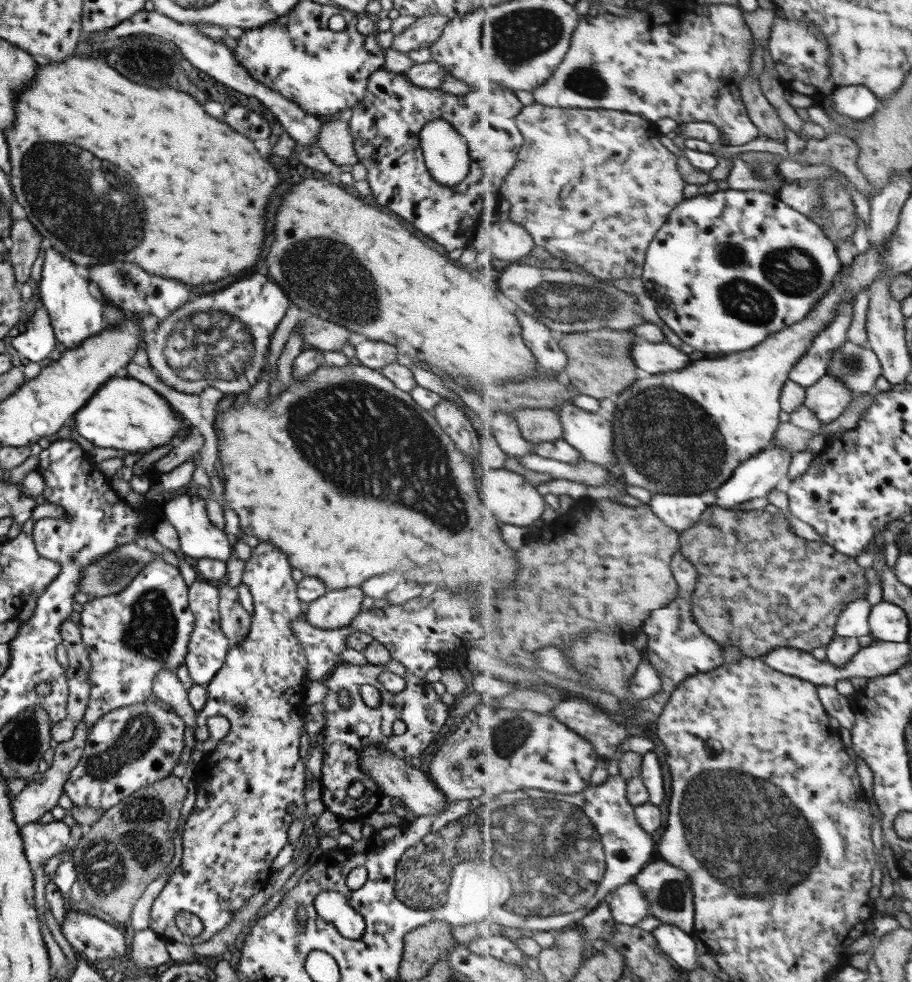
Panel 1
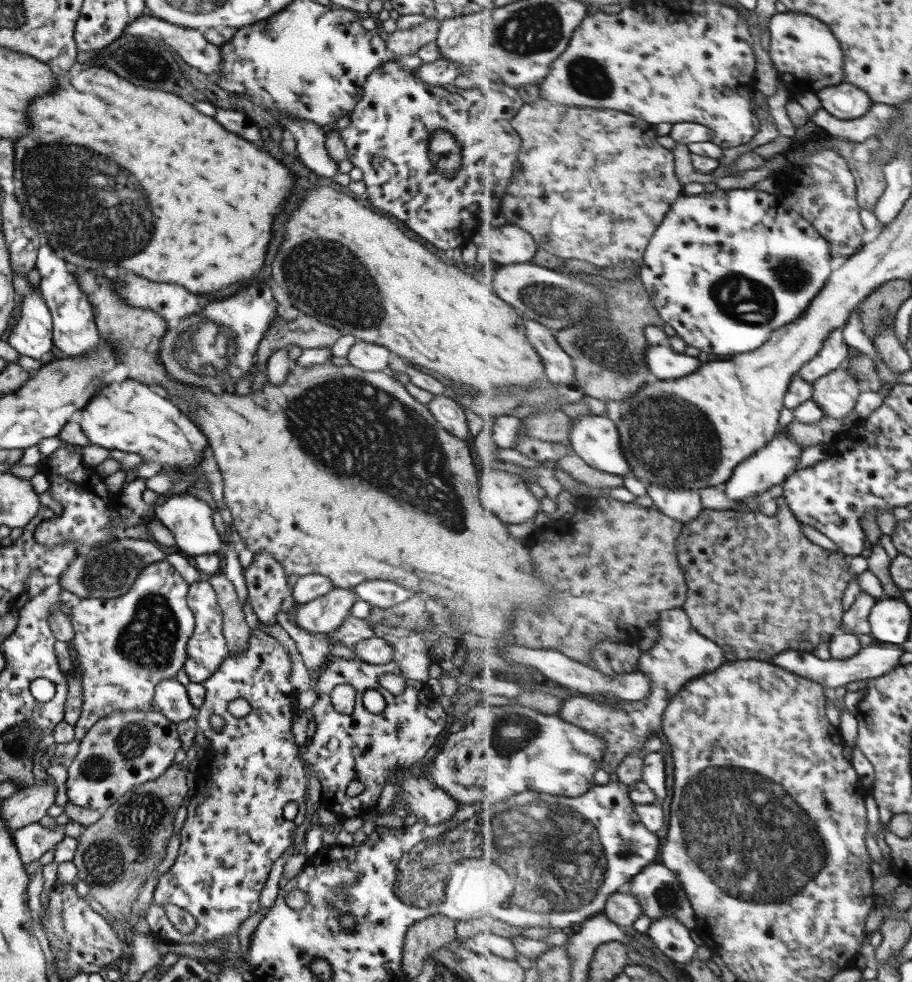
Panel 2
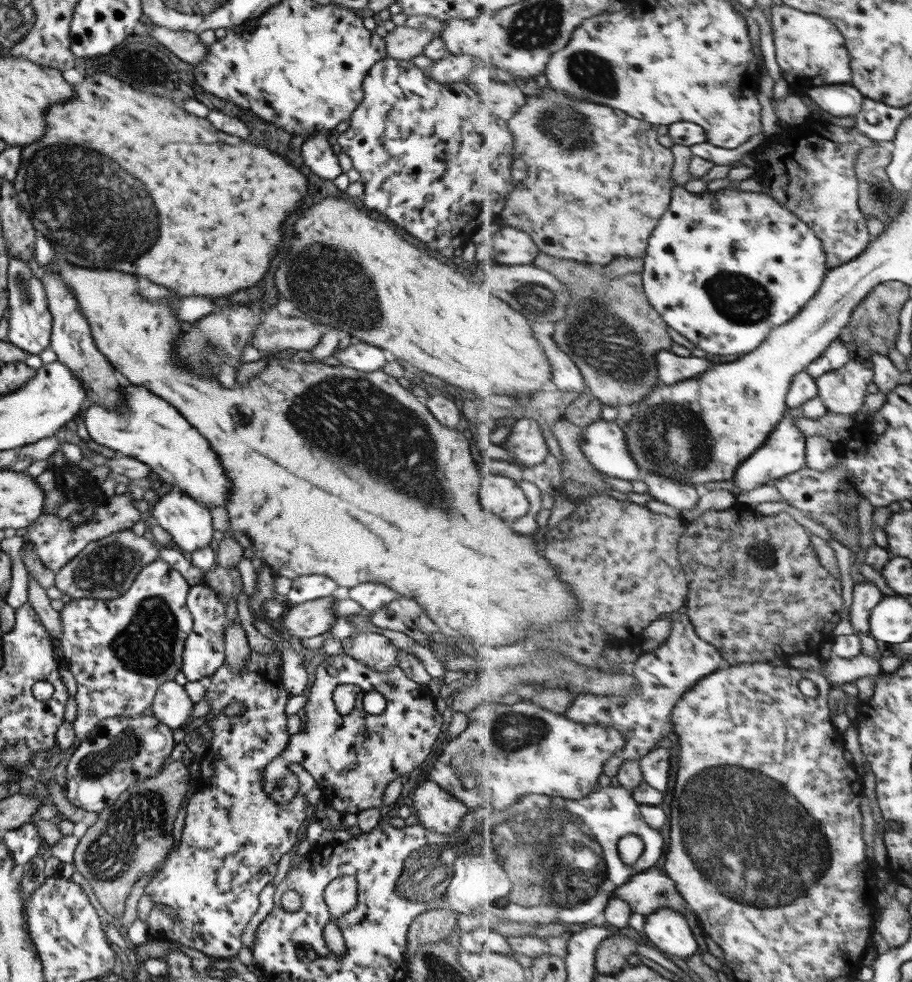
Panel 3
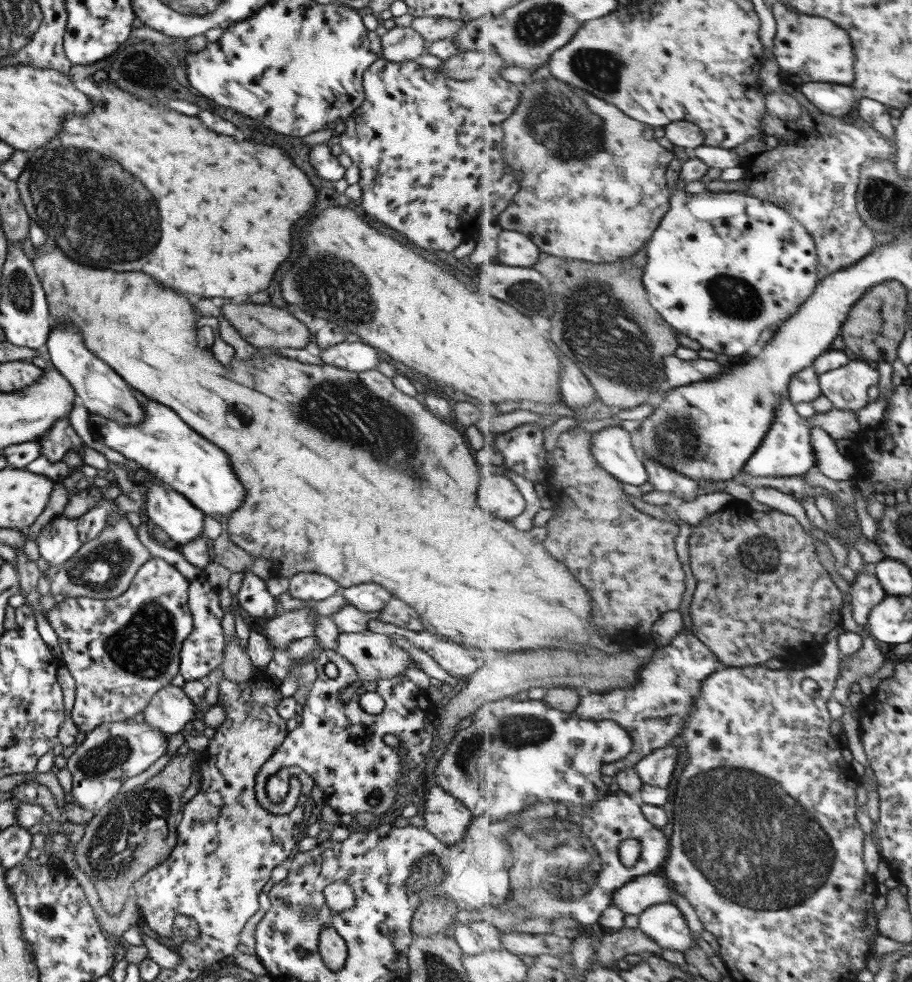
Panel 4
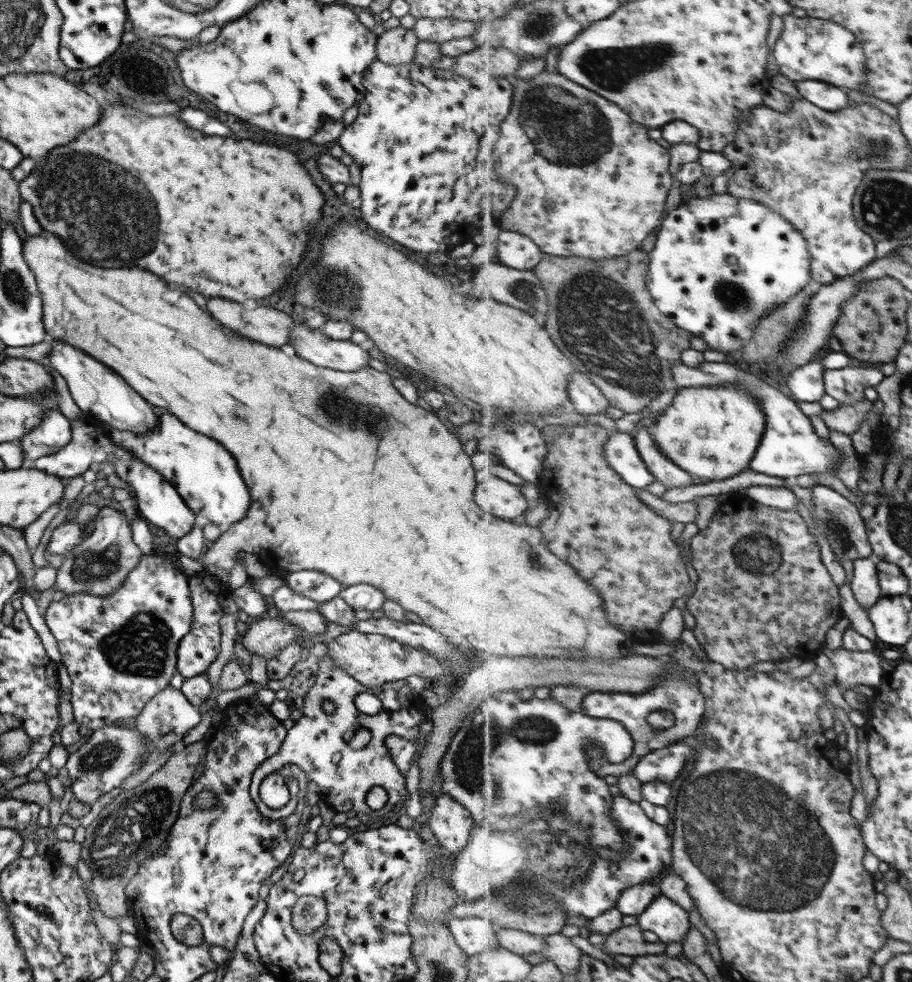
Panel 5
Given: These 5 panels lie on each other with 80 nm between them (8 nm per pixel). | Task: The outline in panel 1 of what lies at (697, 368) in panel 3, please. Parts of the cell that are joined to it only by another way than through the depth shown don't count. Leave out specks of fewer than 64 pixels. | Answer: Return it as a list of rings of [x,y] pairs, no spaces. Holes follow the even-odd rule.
[[[634,335],[634,344],[632,357],[635,365],[651,374],[677,372],[690,366],[691,358],[667,339],[653,343]]]

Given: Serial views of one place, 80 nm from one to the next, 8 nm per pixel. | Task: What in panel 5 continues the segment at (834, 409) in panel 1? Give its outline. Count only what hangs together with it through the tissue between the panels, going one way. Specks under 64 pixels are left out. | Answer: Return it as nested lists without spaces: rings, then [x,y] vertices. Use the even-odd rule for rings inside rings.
[[[847,367],[826,370],[824,379],[826,391],[841,405],[861,402],[865,399],[865,388],[877,386],[885,380],[886,374],[872,367]]]

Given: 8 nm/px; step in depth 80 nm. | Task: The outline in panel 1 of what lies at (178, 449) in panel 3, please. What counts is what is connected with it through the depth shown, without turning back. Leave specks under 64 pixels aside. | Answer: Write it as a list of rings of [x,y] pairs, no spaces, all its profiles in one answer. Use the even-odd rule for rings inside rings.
[[[127,376],[106,380],[73,415],[73,420],[75,431],[91,444],[130,453],[150,451],[174,440],[179,443],[190,433],[184,419],[176,417],[165,399],[146,384]]]

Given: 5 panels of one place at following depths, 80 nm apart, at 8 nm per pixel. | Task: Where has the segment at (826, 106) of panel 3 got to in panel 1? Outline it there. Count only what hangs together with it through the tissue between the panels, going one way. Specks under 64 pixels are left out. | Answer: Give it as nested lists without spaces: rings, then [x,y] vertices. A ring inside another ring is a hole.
[[[837,86],[830,94],[832,106],[839,114],[850,116],[857,121],[873,116],[880,106],[880,98],[867,86]]]

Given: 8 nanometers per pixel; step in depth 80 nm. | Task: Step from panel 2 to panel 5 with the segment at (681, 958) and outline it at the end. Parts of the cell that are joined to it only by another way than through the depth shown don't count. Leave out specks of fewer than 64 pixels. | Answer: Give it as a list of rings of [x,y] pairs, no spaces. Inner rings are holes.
[[[658,896],[637,918],[638,925],[657,940],[665,944],[679,942],[682,944],[684,936],[692,926],[689,923],[689,912],[672,898]]]

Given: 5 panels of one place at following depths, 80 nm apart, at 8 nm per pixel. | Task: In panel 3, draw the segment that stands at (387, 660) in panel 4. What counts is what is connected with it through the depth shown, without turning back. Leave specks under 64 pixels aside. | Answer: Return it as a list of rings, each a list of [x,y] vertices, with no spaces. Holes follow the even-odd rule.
[[[358,633],[340,642],[343,653],[377,673],[398,667],[397,648],[381,634]]]

